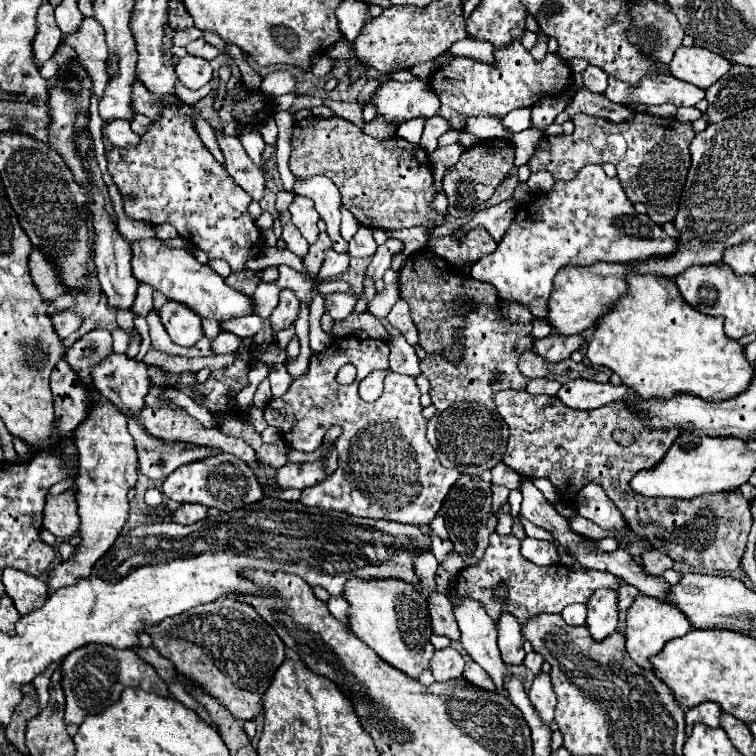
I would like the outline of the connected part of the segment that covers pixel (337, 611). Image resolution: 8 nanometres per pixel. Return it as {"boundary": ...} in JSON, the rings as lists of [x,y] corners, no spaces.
{"boundary":[[[329,596],[329,600],[327,600],[327,606],[329,606],[329,610],[343,622],[343,624],[347,624],[347,600],[343,598],[343,596]]]}

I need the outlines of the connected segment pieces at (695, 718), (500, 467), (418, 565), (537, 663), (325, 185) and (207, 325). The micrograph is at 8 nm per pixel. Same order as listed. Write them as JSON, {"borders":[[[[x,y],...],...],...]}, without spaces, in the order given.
{"borders":[[[[703,702],[695,708],[689,708],[685,712],[685,734],[689,736],[693,724],[697,724],[697,722],[707,724],[711,728],[717,728],[719,726],[719,714],[721,714],[721,708],[715,702]]],[[[499,462],[495,468],[491,468],[491,484],[497,484],[497,486],[505,486],[509,490],[517,490],[521,486],[521,480],[523,476],[517,474],[515,470],[507,468],[503,462]]],[[[419,552],[415,556],[415,572],[419,572],[419,582],[423,584],[423,592],[429,596],[435,592],[435,570],[437,570],[437,560],[431,552]]],[[[530,652],[525,656],[525,666],[533,672],[539,674],[541,672],[541,664],[543,664],[543,656],[537,652]]],[[[311,176],[311,178],[297,178],[293,192],[311,198],[315,202],[315,210],[327,224],[327,234],[333,242],[333,250],[349,250],[349,244],[339,234],[341,194],[337,186],[325,176]]],[[[202,318],[202,327],[204,335],[210,340],[213,340],[222,331],[219,322],[211,318]]]]}

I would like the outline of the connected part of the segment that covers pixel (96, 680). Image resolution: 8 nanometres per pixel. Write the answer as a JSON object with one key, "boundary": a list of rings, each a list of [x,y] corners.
{"boundary":[[[89,644],[83,648],[77,648],[67,656],[67,660],[61,664],[63,674],[63,692],[65,692],[65,724],[81,724],[89,714],[99,714],[107,706],[115,704],[127,686],[141,688],[145,692],[153,692],[159,696],[169,696],[167,684],[155,674],[155,670],[139,660],[139,656],[133,650],[119,650],[113,646],[101,646],[101,644]]]}

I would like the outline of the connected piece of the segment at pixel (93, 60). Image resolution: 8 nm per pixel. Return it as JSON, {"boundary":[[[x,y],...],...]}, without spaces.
{"boundary":[[[83,18],[81,28],[75,34],[67,36],[65,42],[77,50],[79,66],[91,78],[97,98],[103,98],[103,92],[109,82],[105,72],[105,60],[109,52],[103,36],[103,26],[95,18]]]}

